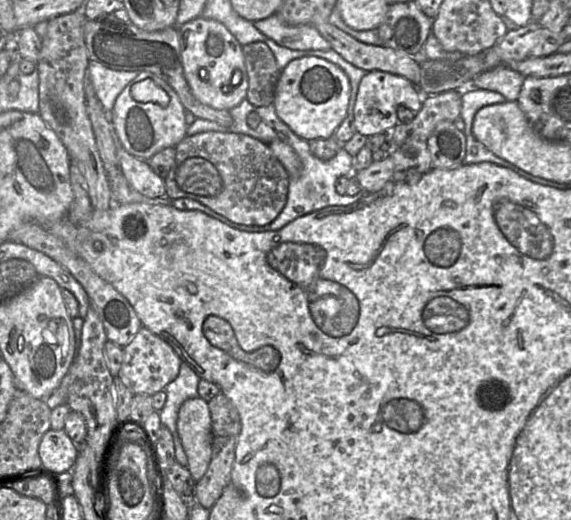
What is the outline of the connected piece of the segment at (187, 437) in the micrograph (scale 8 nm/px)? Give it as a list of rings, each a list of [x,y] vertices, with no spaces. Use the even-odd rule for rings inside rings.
[[[200,397],[183,402],[177,418],[177,433],[187,456],[193,481],[205,474],[212,454],[212,427],[208,402]]]

